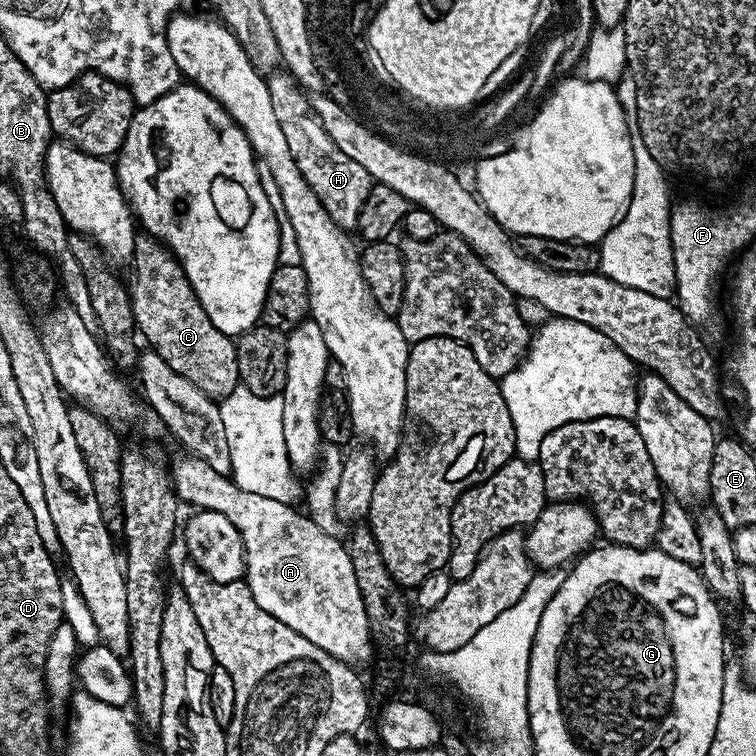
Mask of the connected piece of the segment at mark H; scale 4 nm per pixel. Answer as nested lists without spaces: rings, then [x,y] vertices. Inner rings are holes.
[[[269,75],[267,82],[270,103],[274,106],[278,123],[282,125],[282,134],[290,145],[290,155],[298,164],[298,170],[302,172],[302,178],[306,178],[310,190],[318,194],[318,202],[322,202],[326,214],[330,214],[333,222],[345,230],[355,229],[362,206],[366,202],[366,194],[370,194],[374,181],[370,174],[366,174],[364,167],[358,166],[358,162],[353,162],[347,154],[338,150],[338,146],[334,146],[333,139],[330,134],[326,134],[322,122],[316,116],[305,89],[291,75],[280,75]]]

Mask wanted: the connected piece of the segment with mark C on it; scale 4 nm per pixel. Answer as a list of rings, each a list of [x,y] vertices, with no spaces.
[[[141,235],[136,241],[136,255],[131,265],[130,295],[139,335],[149,349],[162,357],[170,369],[188,378],[214,401],[229,396],[240,384],[236,340],[222,334],[198,302],[190,278],[186,278],[179,260],[155,236]]]

